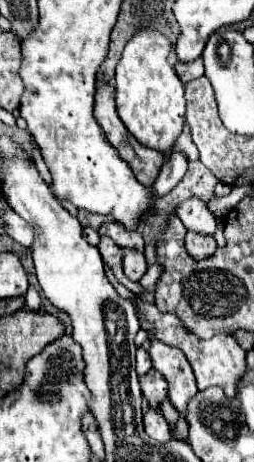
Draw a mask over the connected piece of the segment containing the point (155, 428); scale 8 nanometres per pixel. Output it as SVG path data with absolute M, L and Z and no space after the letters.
M149 408L143 416L143 424L145 424L145 432L153 438L153 440L159 440L159 442L167 442L171 438L171 432L169 432L169 426L163 418L163 412L157 410L157 408Z

